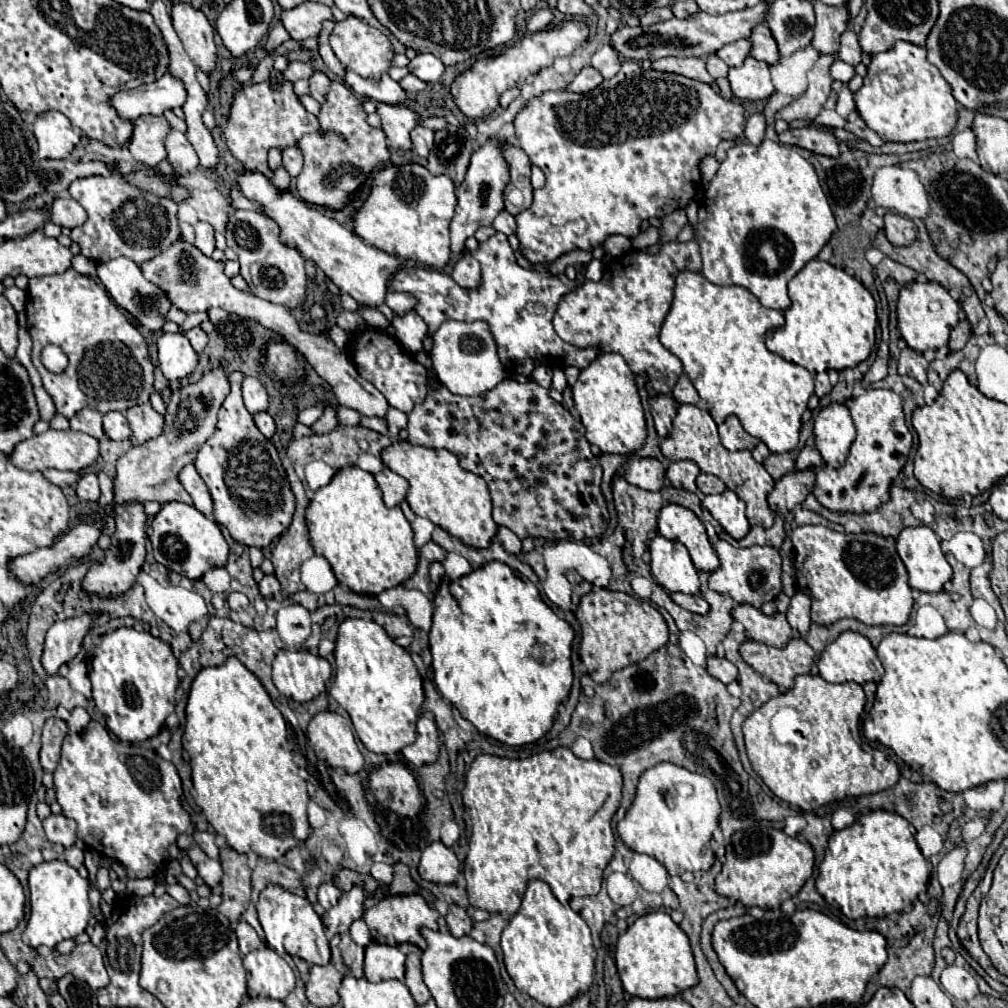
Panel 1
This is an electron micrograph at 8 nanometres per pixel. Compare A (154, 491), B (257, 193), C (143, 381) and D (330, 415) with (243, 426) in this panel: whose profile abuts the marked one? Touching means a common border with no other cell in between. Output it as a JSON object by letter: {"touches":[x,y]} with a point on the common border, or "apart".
{"A":{"touches":[217,418]},"B":"apart","C":"apart","D":"apart"}

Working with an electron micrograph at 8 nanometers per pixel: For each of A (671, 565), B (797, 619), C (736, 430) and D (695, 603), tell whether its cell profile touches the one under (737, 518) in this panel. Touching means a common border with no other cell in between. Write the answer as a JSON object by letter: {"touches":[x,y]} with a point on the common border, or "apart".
{"A":"apart","B":"apart","C":"apart","D":"apart"}

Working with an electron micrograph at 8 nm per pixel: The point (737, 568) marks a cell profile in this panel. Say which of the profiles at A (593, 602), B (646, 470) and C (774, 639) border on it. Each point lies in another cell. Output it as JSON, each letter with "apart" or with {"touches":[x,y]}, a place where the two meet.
{"A":"apart","B":"apart","C":{"touches":[749,604]}}

